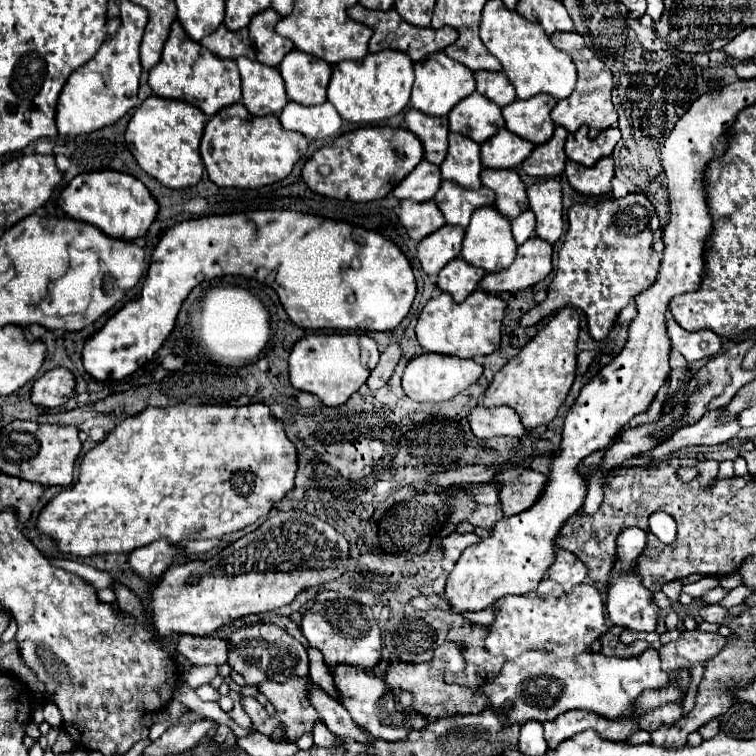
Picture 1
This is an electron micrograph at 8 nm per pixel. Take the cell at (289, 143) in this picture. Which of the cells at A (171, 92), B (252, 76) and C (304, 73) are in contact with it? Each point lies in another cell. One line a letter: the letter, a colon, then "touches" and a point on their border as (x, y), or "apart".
A: touches (223, 108)
B: touches (256, 115)
C: apart

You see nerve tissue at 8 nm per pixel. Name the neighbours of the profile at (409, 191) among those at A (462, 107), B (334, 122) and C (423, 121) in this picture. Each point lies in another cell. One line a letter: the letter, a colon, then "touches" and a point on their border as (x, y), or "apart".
A: apart
B: apart
C: touches (431, 161)

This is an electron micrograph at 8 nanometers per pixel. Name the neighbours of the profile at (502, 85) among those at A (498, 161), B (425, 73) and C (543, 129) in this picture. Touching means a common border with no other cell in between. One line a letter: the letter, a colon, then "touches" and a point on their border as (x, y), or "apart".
A: apart
B: touches (475, 81)
C: touches (510, 103)

